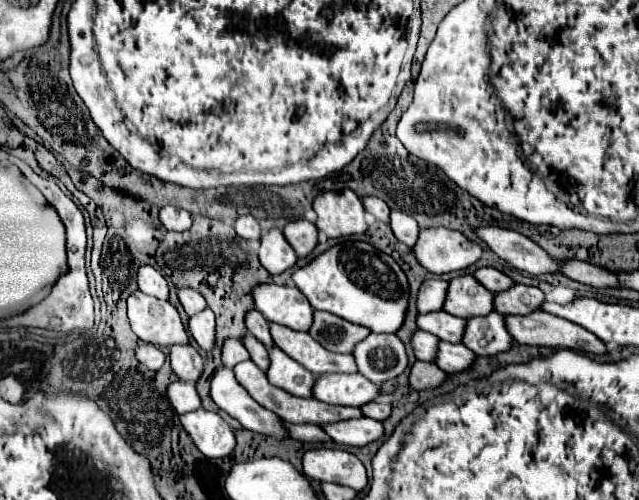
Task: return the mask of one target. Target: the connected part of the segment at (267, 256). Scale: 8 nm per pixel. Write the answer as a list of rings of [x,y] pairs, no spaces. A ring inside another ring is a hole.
[[[270,229],[266,235],[262,235],[258,257],[260,257],[262,267],[268,269],[268,273],[272,273],[272,275],[284,273],[298,259],[280,229]]]

